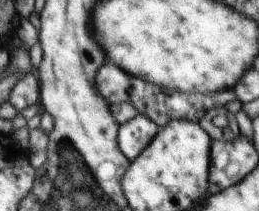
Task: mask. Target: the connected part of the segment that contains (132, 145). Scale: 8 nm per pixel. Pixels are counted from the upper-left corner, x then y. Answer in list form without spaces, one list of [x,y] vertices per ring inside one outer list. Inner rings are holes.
[[[137,114],[119,126],[117,139],[120,150],[132,162],[152,142],[159,130],[151,118]]]

